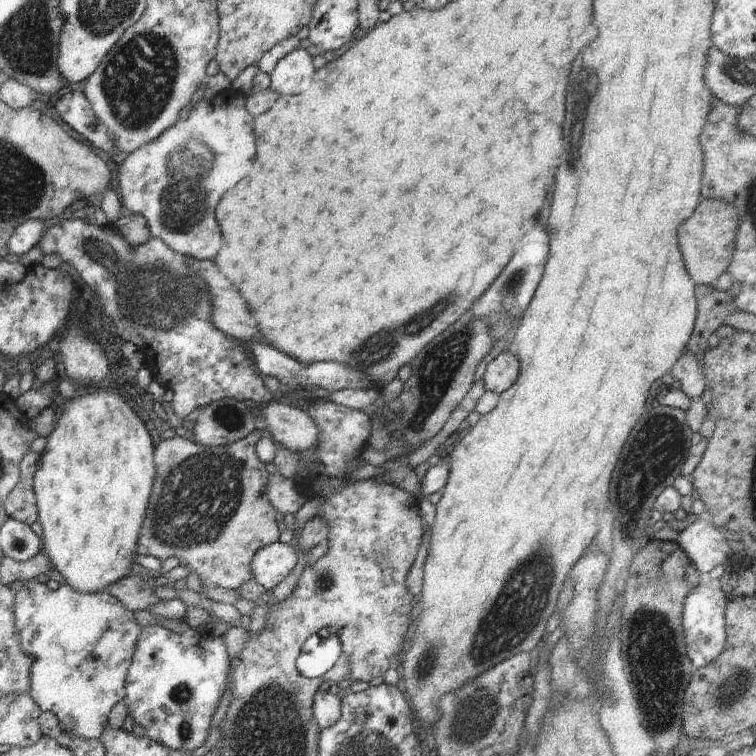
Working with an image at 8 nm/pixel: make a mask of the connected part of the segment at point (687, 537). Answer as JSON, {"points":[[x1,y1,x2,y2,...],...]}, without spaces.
{"points":[[704,516,698,519,694,524,686,526,682,532,679,532,678,539,675,541,679,548,686,554,686,557,692,562,699,574,708,573,715,566,728,565,735,554,727,544,724,536,719,530,712,526]]}

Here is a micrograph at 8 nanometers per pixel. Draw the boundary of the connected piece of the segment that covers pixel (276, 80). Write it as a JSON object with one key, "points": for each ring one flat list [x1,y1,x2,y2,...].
{"points":[[295,49,284,56,270,74,270,89,280,97,304,92,312,83,315,67,304,49]]}

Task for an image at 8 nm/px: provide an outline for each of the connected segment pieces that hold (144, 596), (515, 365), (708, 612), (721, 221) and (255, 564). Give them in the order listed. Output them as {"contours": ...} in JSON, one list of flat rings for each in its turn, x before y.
{"contours":[[[133,573,113,583,107,589,107,593,113,595,116,601,120,601,128,611,141,611,160,600,154,594,154,589,157,585,151,582,155,581]],[[504,351,497,358,494,358,488,364,483,377,486,391,494,392,499,396,511,388,518,379,520,366,521,363,517,355,511,351]],[[716,586,695,587,685,599,682,625,686,637,687,656,694,669,715,662,725,646,725,607,728,595]],[[719,199,702,200,696,212,680,226,678,244,680,253,690,279,696,285,710,285,727,272,737,232,736,210]],[[277,541,259,549,252,558,253,579,268,593,281,584,295,568,300,547,296,543,283,544]]]}

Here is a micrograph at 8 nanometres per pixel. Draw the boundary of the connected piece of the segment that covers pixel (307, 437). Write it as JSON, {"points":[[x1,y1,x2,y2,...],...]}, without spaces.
{"points":[[273,400,258,406,257,412,264,417,267,430,278,446,298,452,317,445,318,429,300,408]]}

